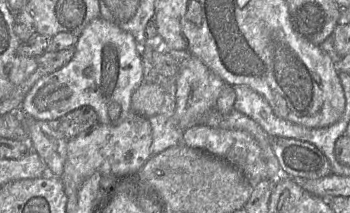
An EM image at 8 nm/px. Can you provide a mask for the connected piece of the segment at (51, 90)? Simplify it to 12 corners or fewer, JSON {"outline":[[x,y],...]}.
{"outline":[[100,16],[68,64],[22,102],[36,120],[90,106],[122,123],[143,82],[141,47]]}

